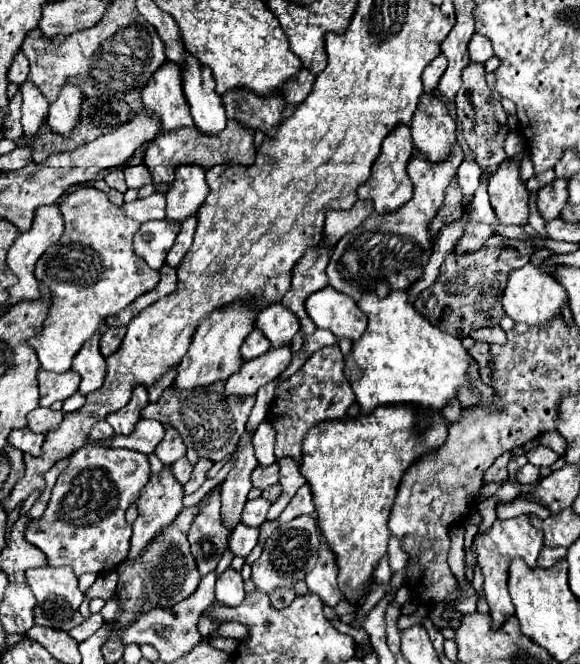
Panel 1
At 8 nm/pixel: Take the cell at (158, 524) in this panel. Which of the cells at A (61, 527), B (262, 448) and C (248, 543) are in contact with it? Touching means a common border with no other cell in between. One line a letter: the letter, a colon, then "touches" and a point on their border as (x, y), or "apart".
A: touches (129, 542)
B: apart
C: apart

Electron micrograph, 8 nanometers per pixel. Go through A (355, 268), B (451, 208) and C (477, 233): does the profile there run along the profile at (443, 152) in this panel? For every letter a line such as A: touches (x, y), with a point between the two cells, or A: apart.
A: touches (435, 162)
B: apart
C: apart

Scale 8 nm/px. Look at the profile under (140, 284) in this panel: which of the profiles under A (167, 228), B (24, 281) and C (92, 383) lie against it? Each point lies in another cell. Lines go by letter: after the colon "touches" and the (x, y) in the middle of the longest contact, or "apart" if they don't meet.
A: touches (138, 254)
B: touches (52, 244)
C: touches (80, 348)

